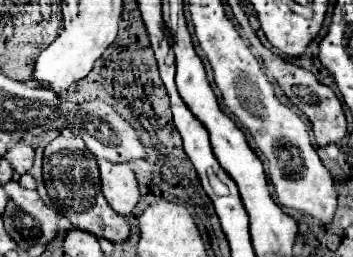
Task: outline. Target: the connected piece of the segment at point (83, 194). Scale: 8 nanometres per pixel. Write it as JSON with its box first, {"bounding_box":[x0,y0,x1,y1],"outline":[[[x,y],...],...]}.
{"bounding_box":[44,135,130,241],"outline":[[[80,135],[72,137],[56,137],[44,149],[44,185],[52,199],[56,211],[70,219],[70,223],[78,229],[90,231],[96,237],[104,237],[108,241],[124,241],[130,235],[128,221],[116,211],[108,207],[100,191],[100,173],[96,165],[96,157],[86,149]]]}

